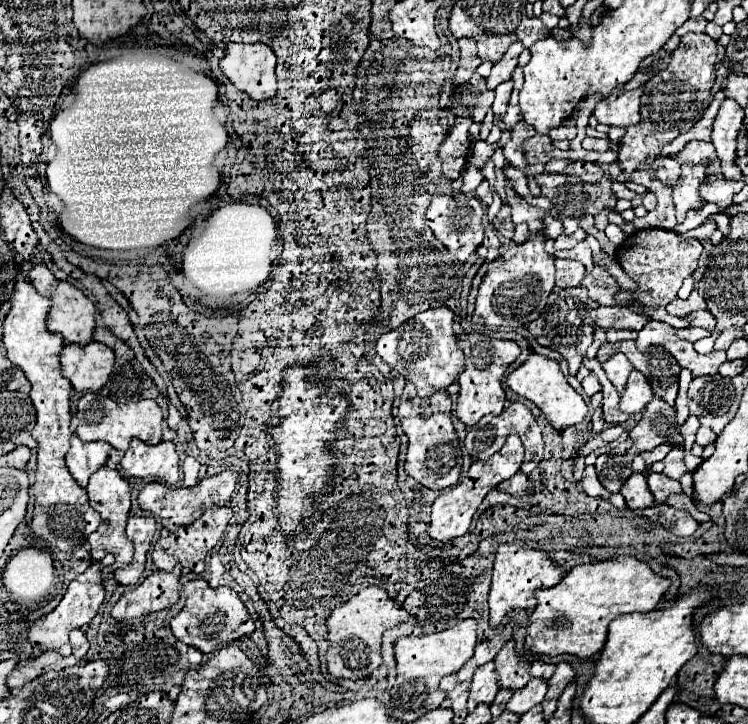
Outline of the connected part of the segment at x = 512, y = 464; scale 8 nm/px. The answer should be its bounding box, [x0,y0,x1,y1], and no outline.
[427,434,523,542]

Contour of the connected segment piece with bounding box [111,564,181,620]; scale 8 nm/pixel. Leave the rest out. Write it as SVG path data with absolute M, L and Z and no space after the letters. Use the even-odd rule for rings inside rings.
M179 564L171 572L153 572L139 586L119 598L119 602L111 610L111 616L115 620L127 620L159 610L169 610L179 602L179 576Z

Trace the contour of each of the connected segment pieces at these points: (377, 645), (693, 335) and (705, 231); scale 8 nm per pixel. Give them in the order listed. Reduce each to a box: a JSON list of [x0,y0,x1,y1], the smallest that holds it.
[[327,586,409,680],[677,327,711,343],[687,220,715,240]]

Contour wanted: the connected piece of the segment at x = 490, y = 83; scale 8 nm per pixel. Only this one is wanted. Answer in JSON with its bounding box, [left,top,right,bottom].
[487,42,523,90]

